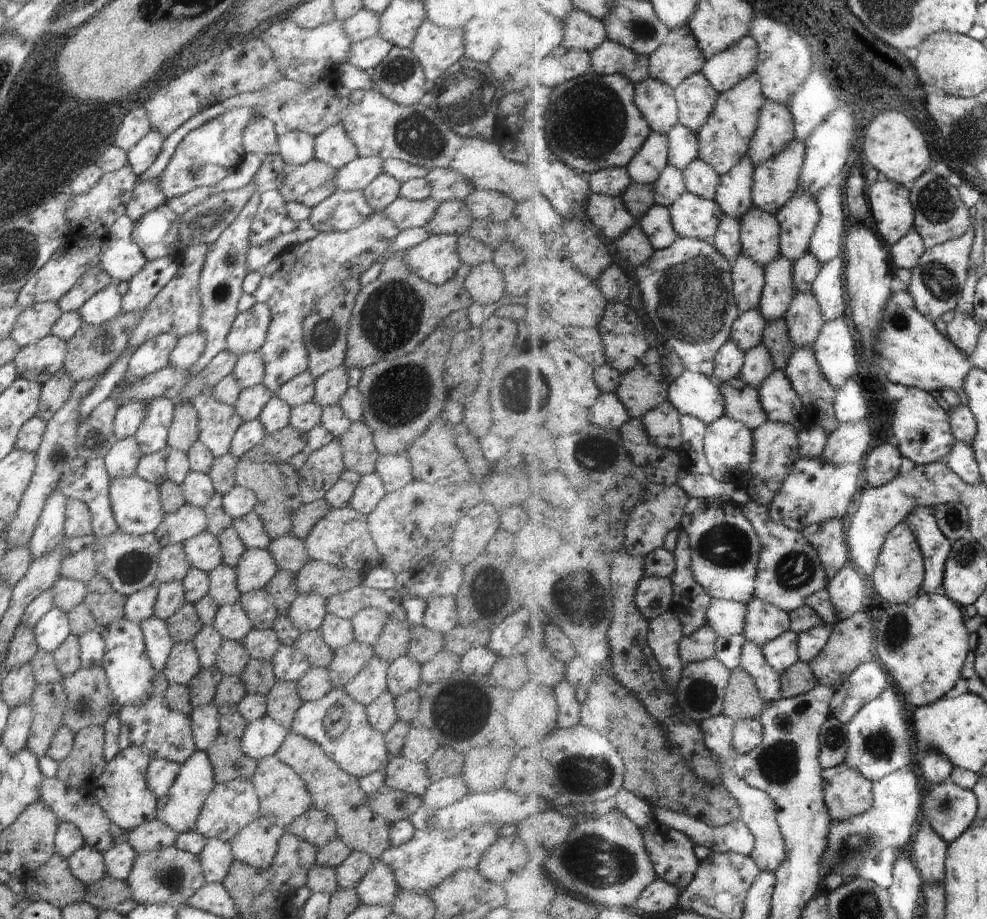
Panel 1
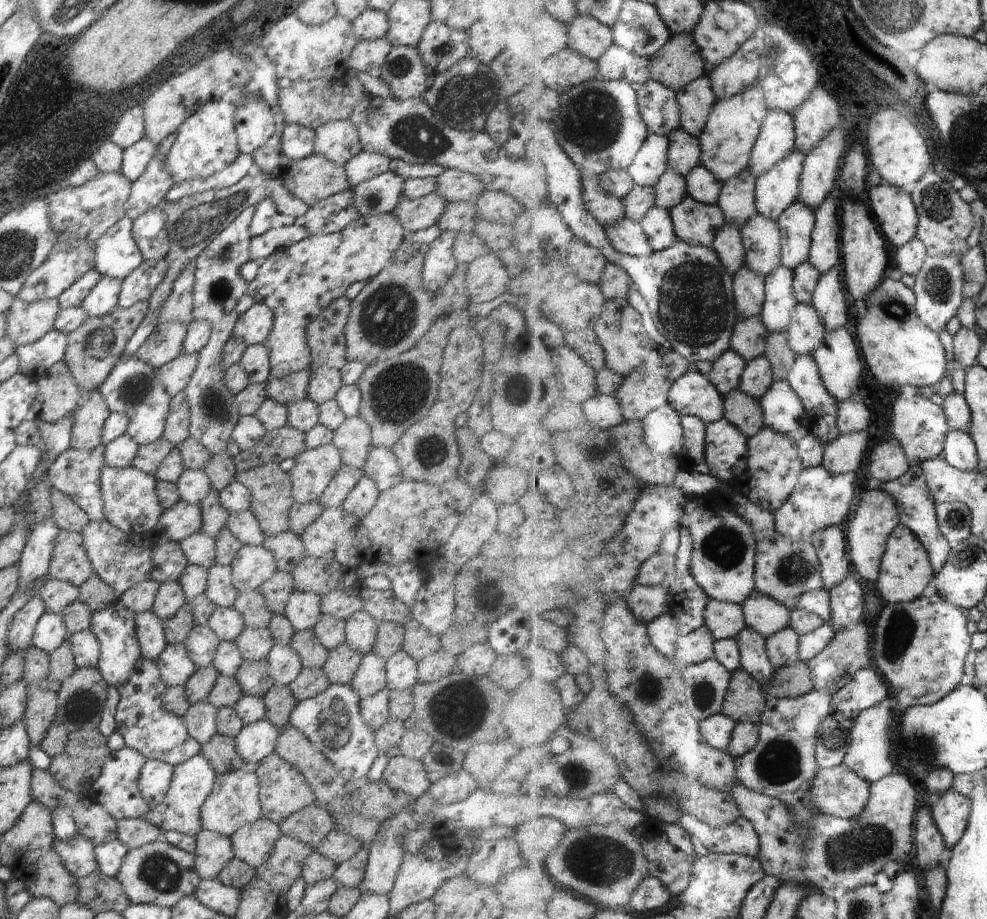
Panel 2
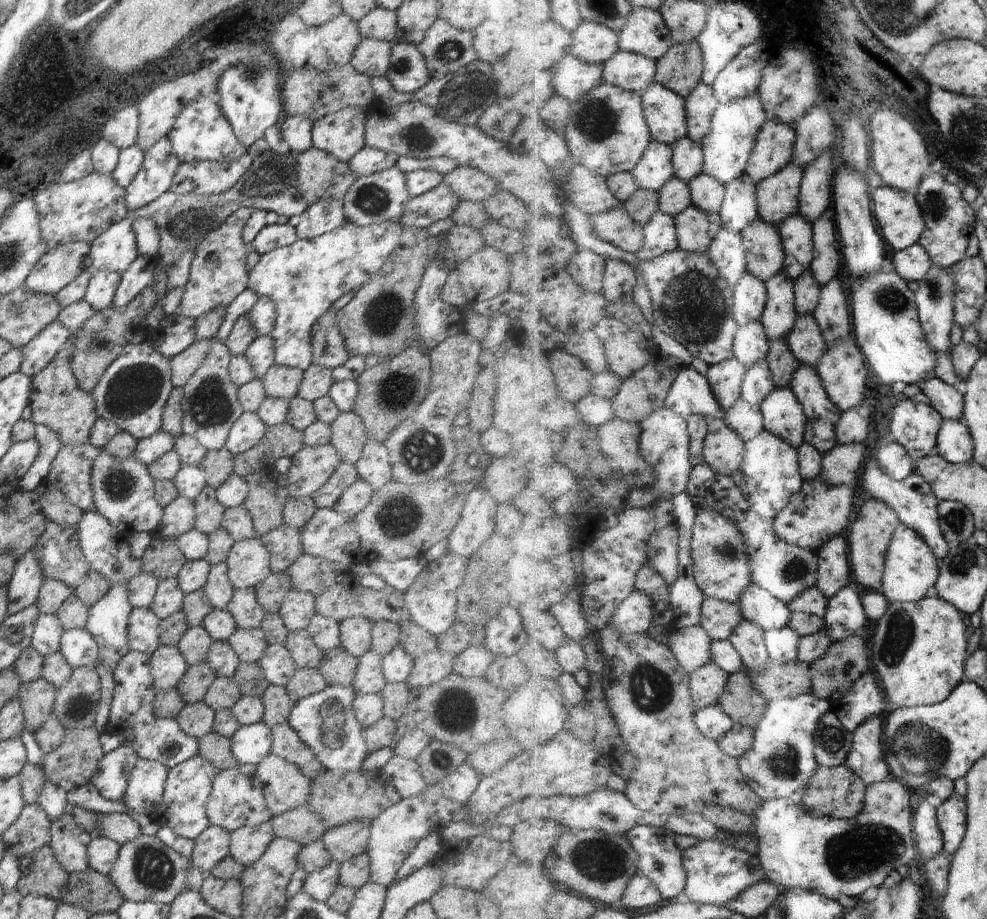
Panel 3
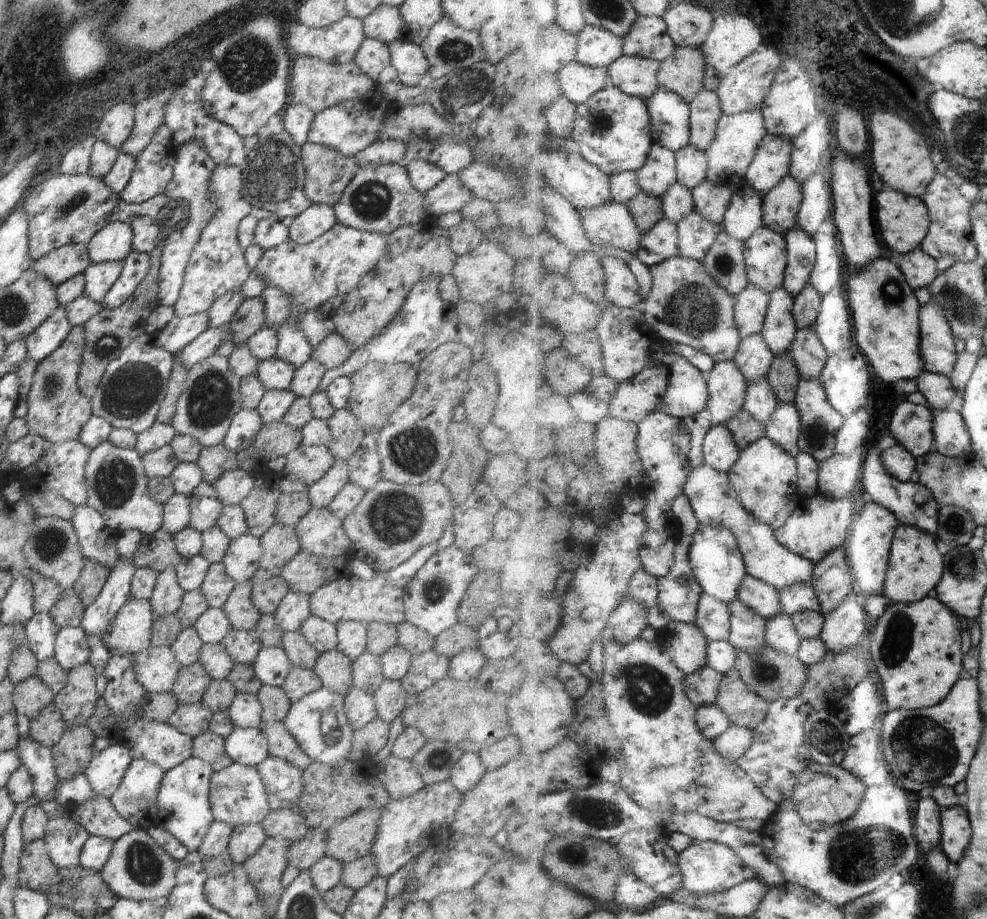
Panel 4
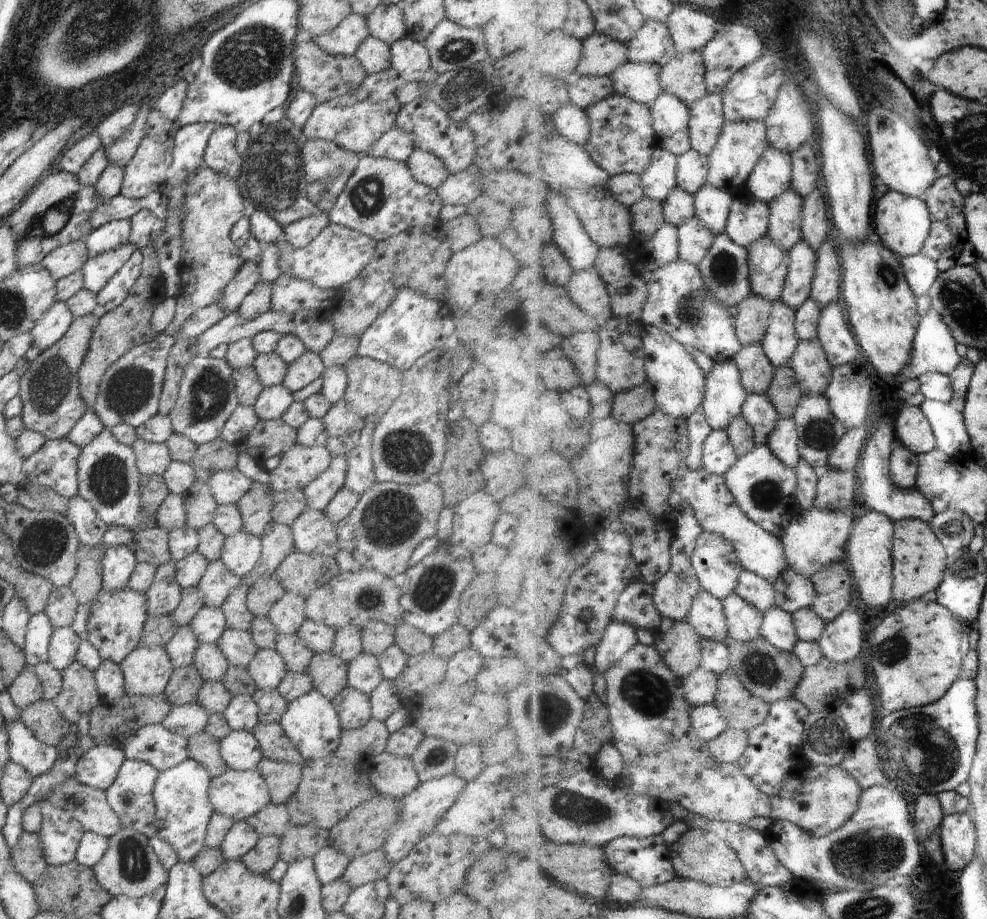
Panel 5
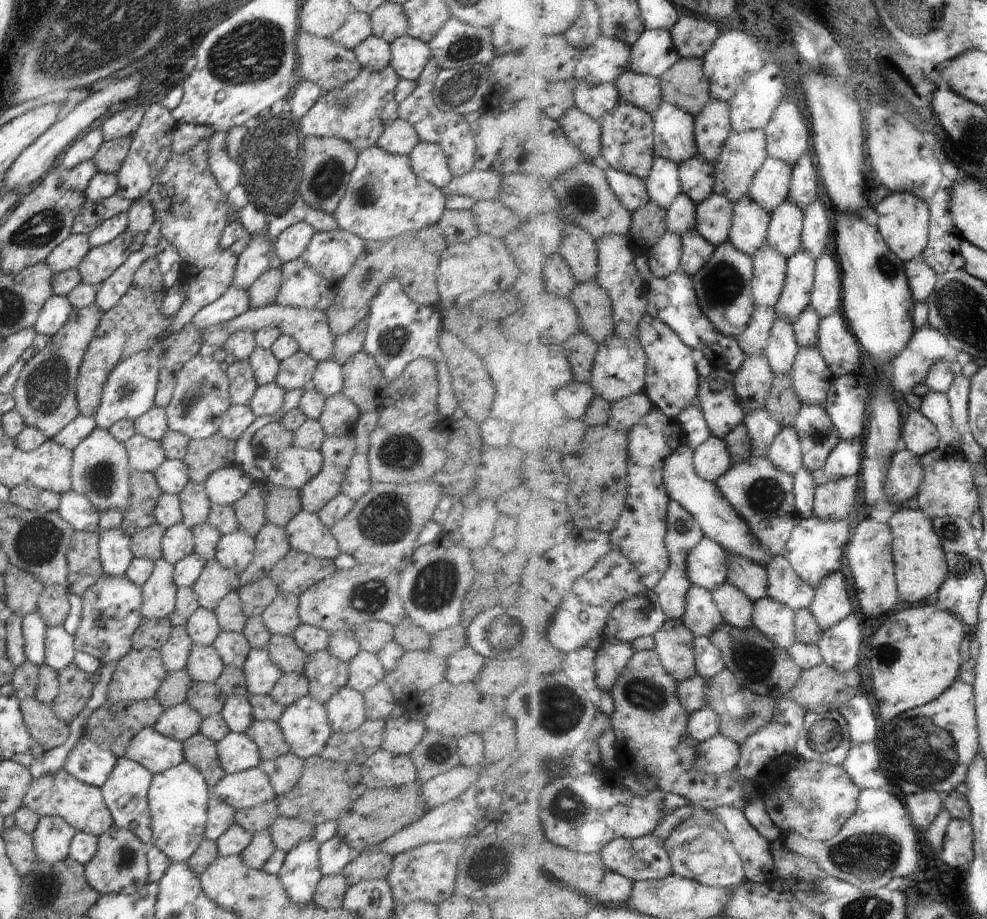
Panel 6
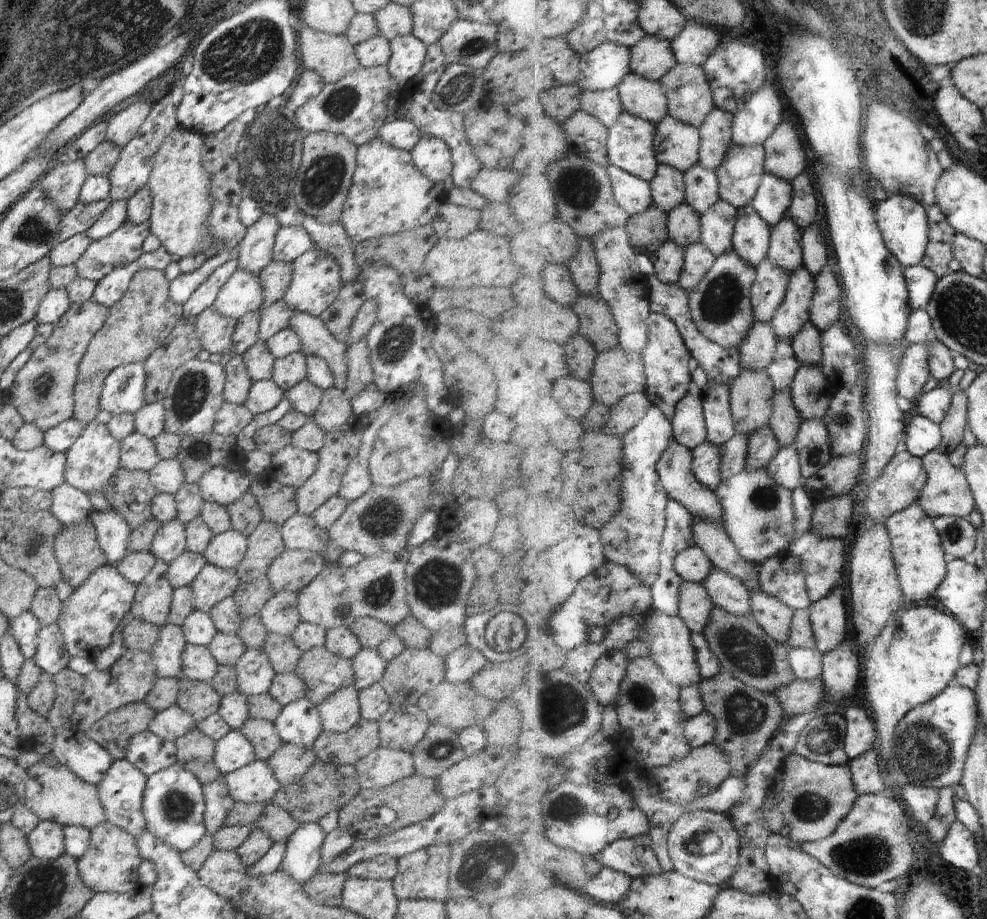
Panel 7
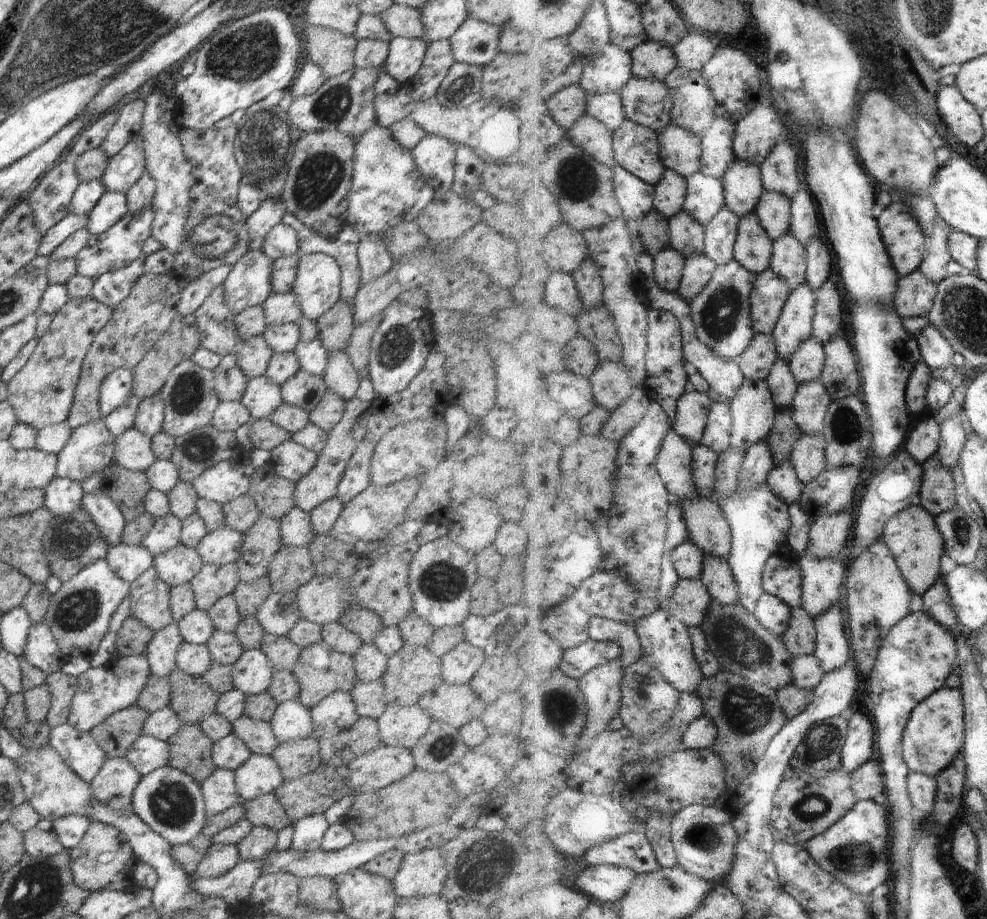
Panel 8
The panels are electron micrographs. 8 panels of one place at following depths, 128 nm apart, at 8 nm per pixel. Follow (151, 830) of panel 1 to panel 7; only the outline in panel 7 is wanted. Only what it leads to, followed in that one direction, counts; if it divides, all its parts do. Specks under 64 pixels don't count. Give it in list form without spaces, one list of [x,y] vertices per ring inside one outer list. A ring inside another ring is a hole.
[[[55,757],[46,758],[34,766],[26,769],[28,778],[25,784],[24,805],[38,816],[39,820],[55,821],[63,826],[92,828],[106,822],[106,814],[98,797],[96,785],[89,784],[65,768]]]

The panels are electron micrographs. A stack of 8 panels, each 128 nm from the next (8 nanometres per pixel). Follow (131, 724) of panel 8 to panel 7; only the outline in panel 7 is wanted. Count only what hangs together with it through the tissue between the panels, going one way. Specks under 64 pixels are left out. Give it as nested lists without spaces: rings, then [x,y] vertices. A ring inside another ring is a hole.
[[[145,701],[108,712],[85,731],[86,737],[104,748],[112,759],[125,759],[129,741],[149,729],[156,712]]]

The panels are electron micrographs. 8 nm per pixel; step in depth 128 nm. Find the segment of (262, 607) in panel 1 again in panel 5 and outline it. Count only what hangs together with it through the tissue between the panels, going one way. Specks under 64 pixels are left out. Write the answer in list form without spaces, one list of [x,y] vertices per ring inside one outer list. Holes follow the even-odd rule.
[[[240,583],[227,596],[227,599],[220,605],[220,610],[226,619],[226,629],[237,631],[249,631],[253,618],[255,617],[246,604],[249,586]]]

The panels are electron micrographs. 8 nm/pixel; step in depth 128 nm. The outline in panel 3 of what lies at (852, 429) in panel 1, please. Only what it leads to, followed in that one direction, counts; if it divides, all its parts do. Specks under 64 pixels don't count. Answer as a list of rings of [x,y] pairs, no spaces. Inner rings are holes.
[[[839,443],[832,452],[825,455],[823,460],[823,471],[821,477],[833,485],[850,485],[854,487],[858,481],[864,460],[866,460],[868,445],[864,444],[842,444]]]

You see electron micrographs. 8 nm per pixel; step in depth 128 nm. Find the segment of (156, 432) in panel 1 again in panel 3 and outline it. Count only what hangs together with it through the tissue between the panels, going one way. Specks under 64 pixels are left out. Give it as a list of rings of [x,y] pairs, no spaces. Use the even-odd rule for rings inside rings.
[[[150,342],[127,344],[123,354],[104,371],[92,392],[97,415],[117,424],[137,441],[161,429],[163,408],[173,389],[170,359],[160,354]]]

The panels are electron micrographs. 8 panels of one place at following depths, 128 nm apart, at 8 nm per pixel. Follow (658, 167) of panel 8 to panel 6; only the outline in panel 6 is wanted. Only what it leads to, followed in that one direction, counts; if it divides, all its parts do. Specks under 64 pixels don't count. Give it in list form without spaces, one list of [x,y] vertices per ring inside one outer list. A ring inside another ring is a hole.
[[[622,100],[620,108],[616,106],[616,112],[610,112],[608,116],[604,116],[604,136],[602,136],[602,160],[604,165],[620,168],[624,172],[628,172],[642,179],[648,179],[651,176],[653,165],[657,157],[654,120],[652,114],[648,114],[646,110],[632,106],[632,104],[624,104]]]

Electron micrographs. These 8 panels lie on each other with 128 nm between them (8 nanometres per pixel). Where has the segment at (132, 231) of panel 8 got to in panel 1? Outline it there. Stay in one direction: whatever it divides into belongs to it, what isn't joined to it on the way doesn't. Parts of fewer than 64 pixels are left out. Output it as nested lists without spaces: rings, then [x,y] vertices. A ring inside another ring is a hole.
[[[112,281],[106,288],[91,296],[78,310],[84,322],[98,326],[116,318],[121,310],[121,294],[117,281]]]

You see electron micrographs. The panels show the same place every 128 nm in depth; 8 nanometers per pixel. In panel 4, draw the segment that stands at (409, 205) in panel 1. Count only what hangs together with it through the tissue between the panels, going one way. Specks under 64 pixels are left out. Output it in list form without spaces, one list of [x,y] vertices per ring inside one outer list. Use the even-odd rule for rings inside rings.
[[[446,175],[432,190],[425,193],[425,209],[428,216],[461,210],[474,198],[457,175]]]

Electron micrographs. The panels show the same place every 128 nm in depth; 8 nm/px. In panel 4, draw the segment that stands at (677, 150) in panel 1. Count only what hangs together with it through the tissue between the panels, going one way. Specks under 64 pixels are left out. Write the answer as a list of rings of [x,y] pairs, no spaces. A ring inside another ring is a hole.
[[[697,146],[683,148],[677,152],[679,183],[694,190],[709,178],[709,156]]]

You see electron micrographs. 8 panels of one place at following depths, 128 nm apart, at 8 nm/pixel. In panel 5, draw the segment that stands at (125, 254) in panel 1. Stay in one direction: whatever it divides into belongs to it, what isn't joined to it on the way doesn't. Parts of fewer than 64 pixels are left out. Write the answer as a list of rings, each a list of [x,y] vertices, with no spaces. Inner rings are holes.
[[[118,219],[107,222],[97,229],[92,229],[92,232],[89,232],[83,241],[88,247],[89,256],[93,257],[127,243],[130,233],[129,219]]]

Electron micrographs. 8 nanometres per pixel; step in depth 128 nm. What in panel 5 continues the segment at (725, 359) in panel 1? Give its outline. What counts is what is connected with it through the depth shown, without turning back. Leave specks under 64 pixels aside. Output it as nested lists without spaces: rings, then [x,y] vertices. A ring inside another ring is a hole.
[[[735,361],[723,362],[713,367],[707,380],[702,410],[713,430],[727,429],[743,415],[750,396],[743,383],[743,373]]]

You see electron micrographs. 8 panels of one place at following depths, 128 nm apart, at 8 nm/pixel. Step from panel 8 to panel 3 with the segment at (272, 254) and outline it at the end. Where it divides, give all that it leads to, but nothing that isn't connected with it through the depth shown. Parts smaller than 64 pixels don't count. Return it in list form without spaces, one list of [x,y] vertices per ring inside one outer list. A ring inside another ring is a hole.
[[[322,199],[308,205],[300,215],[295,231],[299,239],[311,239],[338,228],[346,221],[343,201]]]

